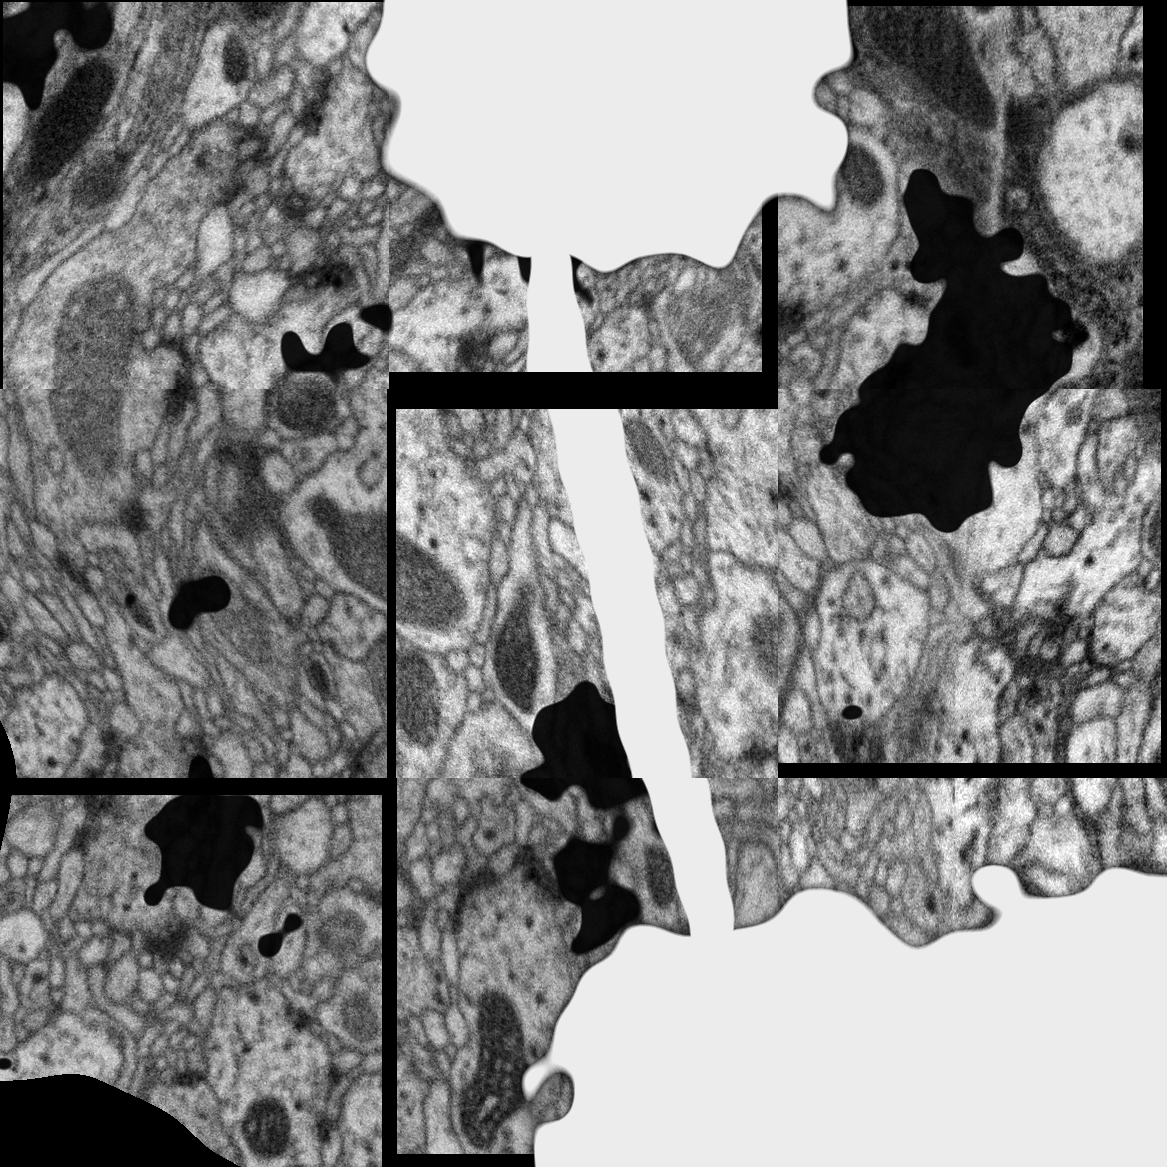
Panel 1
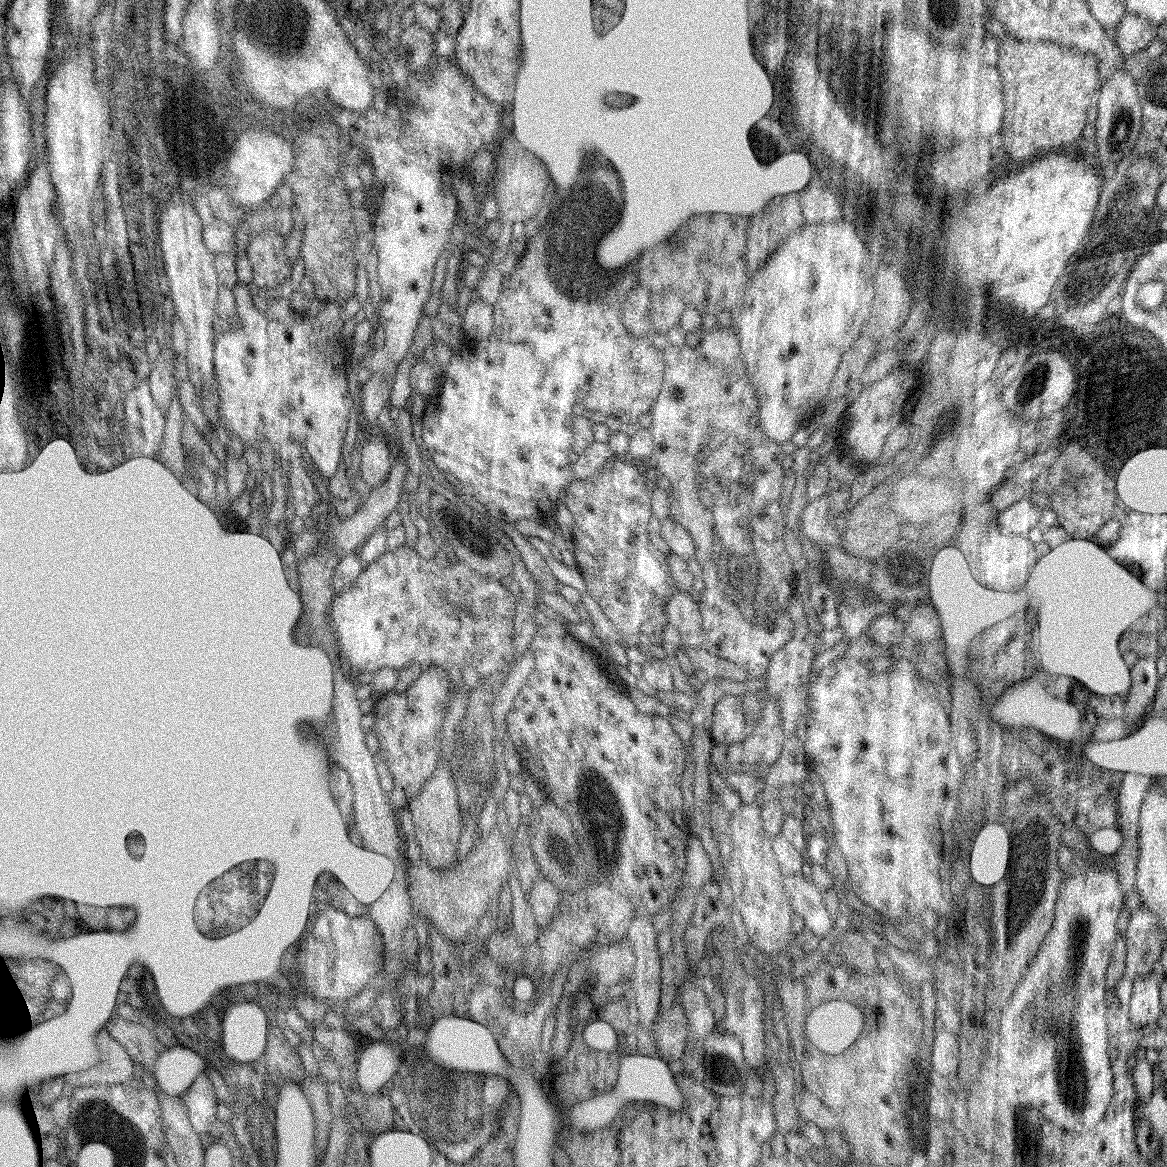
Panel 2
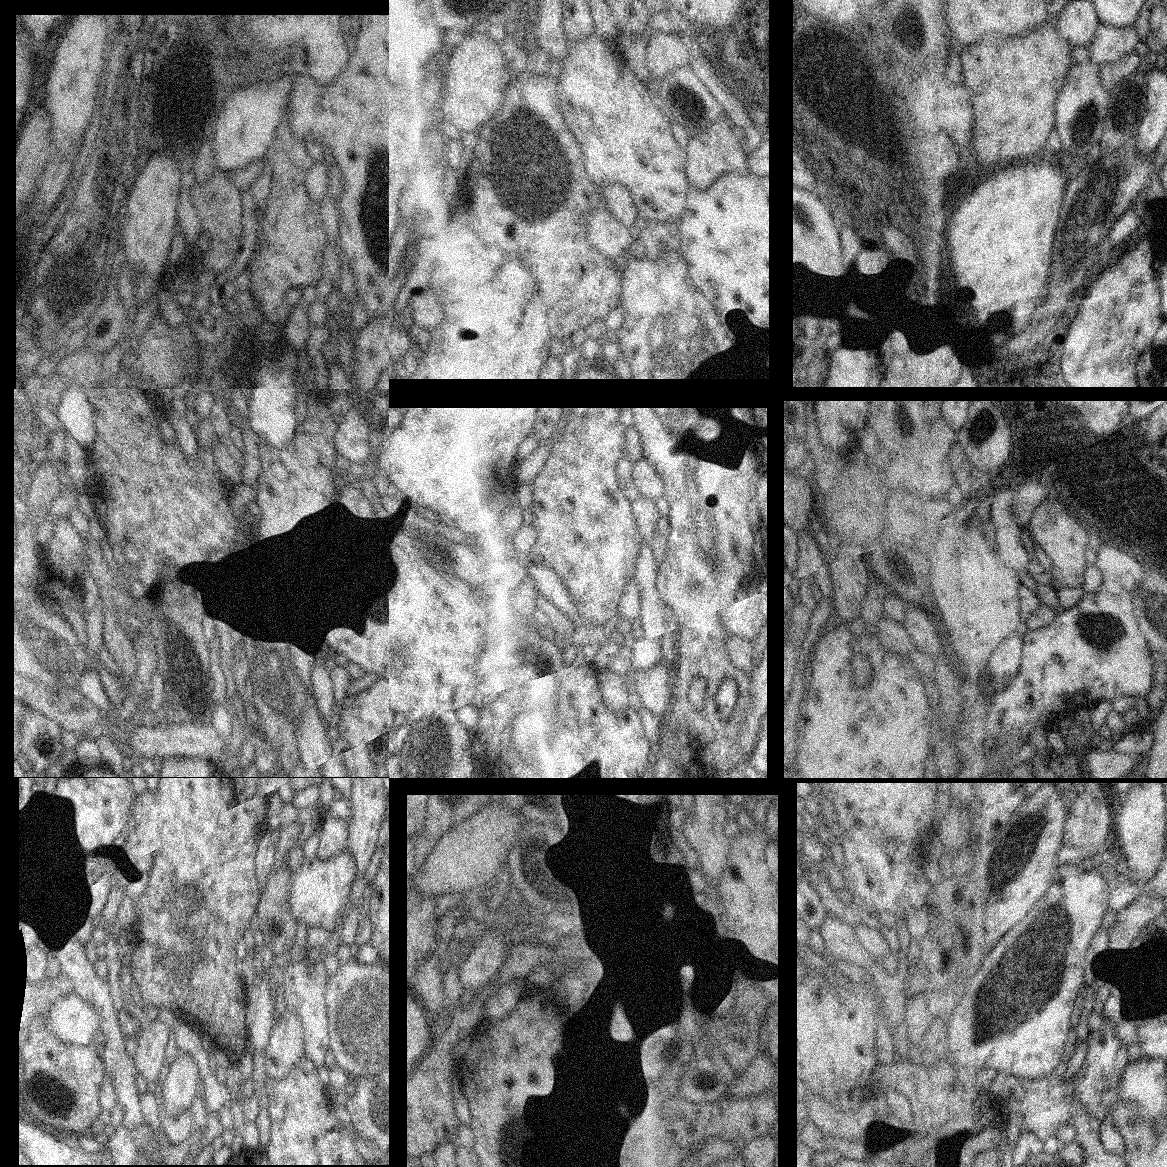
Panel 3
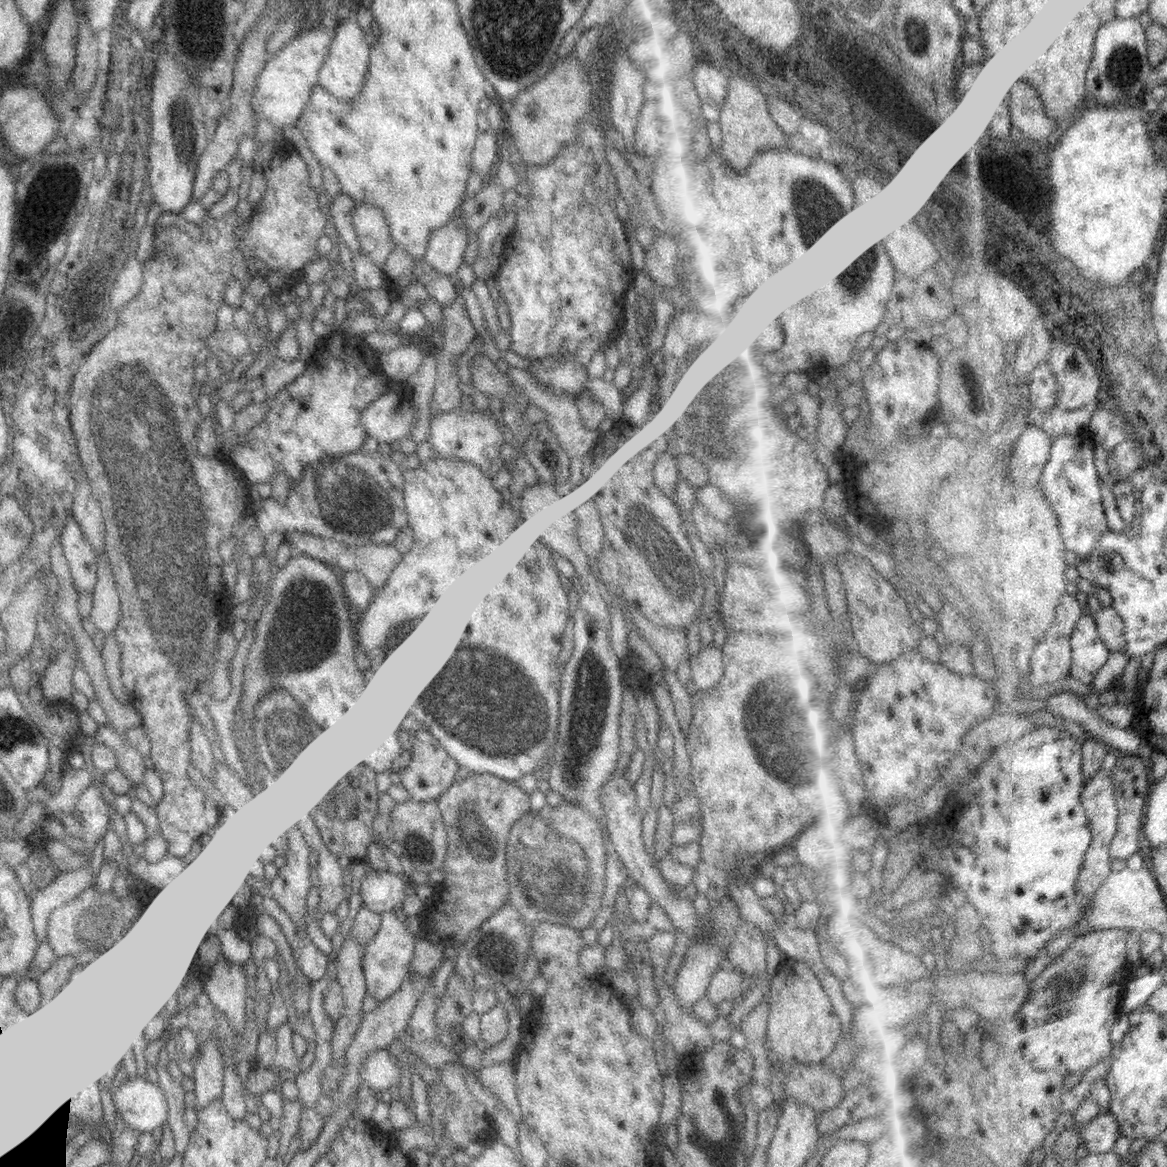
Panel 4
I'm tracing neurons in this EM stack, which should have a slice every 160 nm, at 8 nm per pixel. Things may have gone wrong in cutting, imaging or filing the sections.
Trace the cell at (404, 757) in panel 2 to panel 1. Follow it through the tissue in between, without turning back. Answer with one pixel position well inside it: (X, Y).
(352, 625)

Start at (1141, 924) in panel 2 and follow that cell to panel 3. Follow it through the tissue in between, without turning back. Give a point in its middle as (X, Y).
(1129, 923)

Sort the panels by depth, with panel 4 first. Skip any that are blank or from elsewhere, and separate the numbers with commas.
4, 1, 3, 2

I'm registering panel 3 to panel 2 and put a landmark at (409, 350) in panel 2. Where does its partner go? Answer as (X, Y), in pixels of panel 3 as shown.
(388, 352)

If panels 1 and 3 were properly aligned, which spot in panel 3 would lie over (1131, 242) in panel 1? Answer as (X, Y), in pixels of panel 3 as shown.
(1053, 311)

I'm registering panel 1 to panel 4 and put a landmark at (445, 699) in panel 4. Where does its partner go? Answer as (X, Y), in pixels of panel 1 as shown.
(362, 560)

